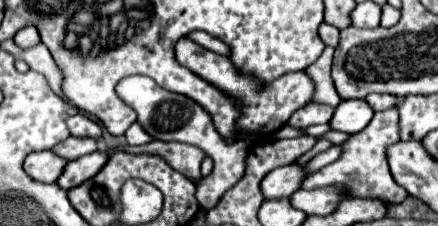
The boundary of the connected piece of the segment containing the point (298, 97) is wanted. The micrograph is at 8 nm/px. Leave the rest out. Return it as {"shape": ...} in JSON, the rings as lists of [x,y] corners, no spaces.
{"shape":[[[182,38],[182,40],[176,42],[176,60],[184,68],[190,68],[202,80],[208,80],[212,86],[220,88],[220,92],[224,92],[226,96],[232,96],[232,98],[240,100],[240,106],[238,106],[240,108],[240,118],[236,120],[236,128],[242,130],[242,132],[254,134],[254,136],[270,136],[270,134],[278,132],[282,126],[286,126],[292,112],[296,112],[300,106],[310,102],[312,92],[314,92],[312,78],[308,78],[306,72],[284,74],[282,78],[274,80],[272,84],[260,88],[254,80],[250,80],[246,76],[240,76],[226,56],[210,52],[210,50],[202,48],[200,44],[192,42],[190,38]]]}

